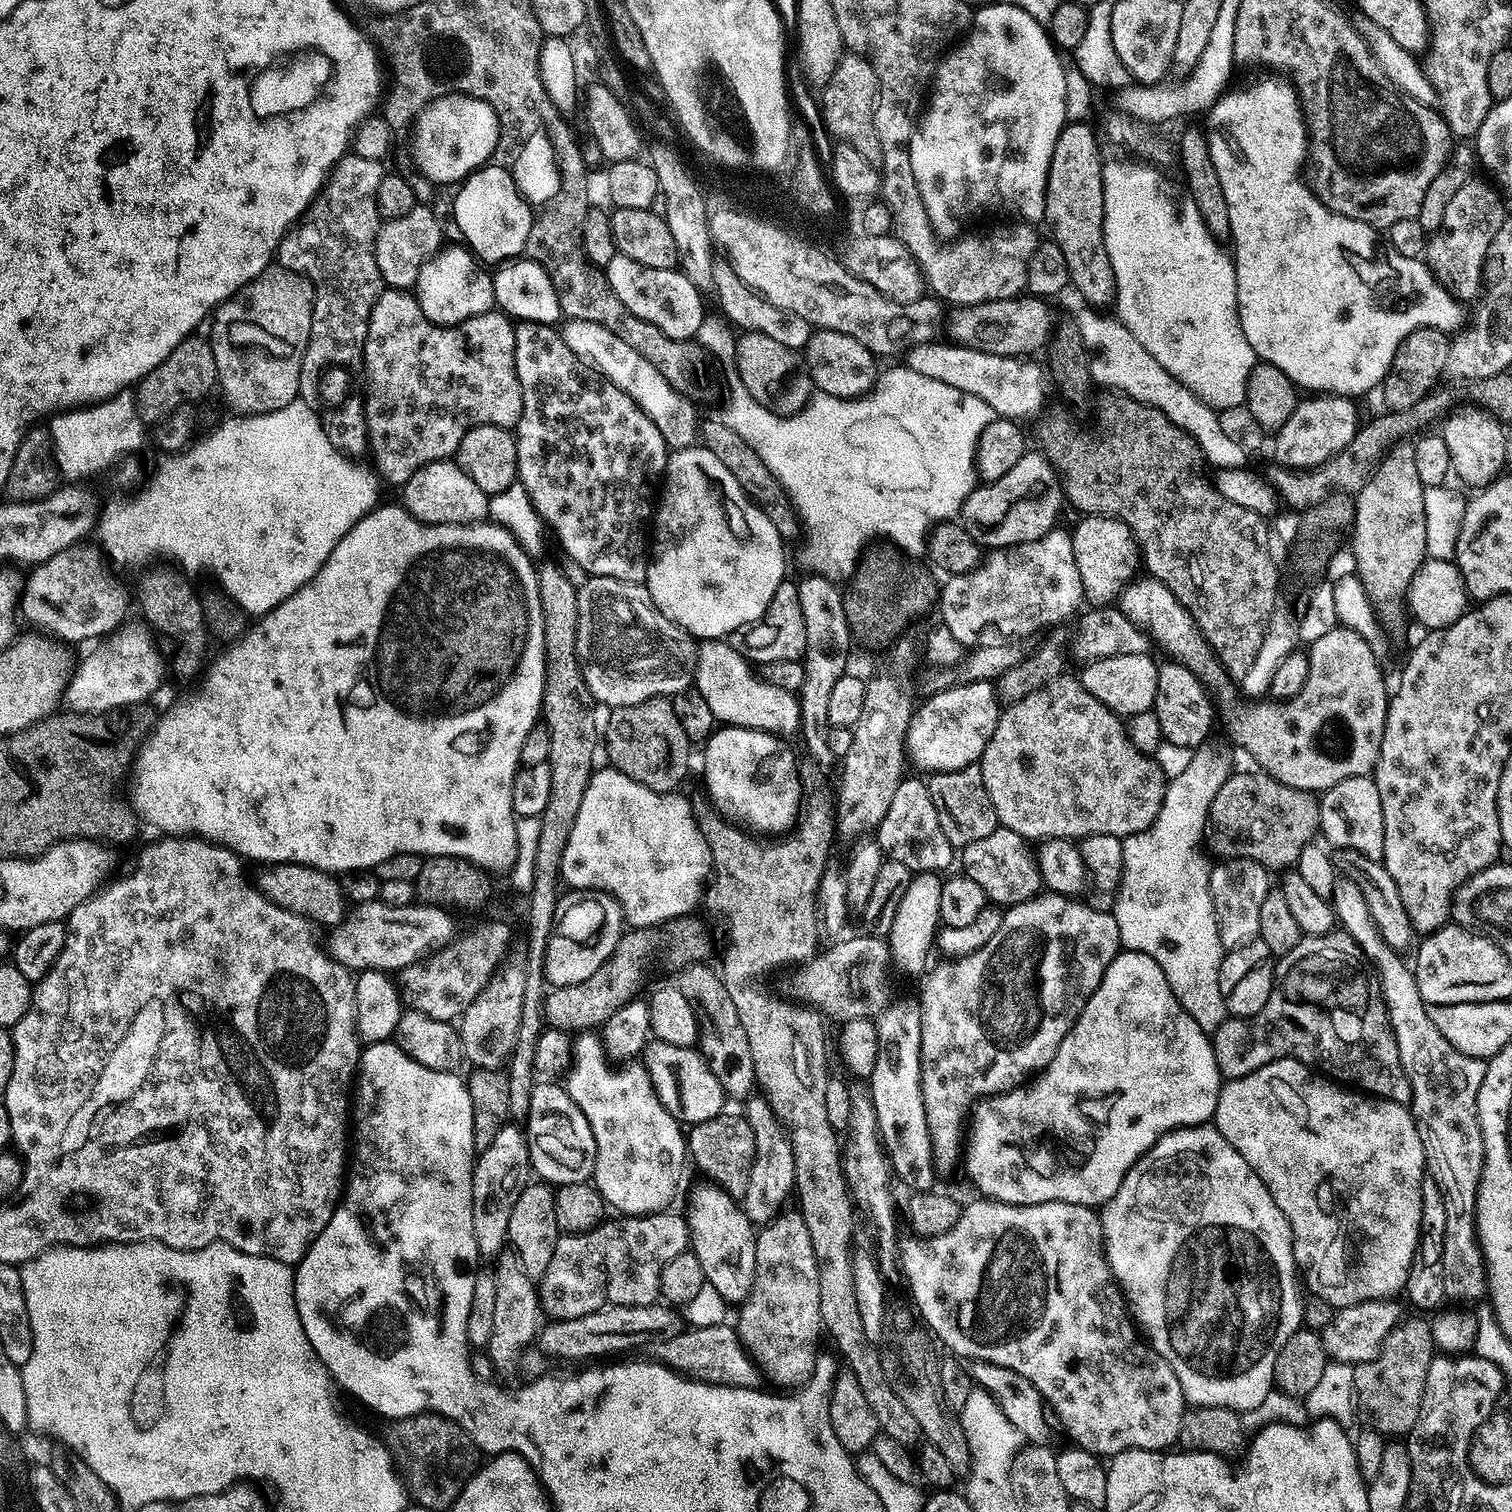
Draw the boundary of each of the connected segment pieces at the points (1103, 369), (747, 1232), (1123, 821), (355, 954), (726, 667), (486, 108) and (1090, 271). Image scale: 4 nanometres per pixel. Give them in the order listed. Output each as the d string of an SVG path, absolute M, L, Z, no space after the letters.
M1083 307L1077 310L1074 323L1088 349L1093 385L1113 388L1121 392L1121 397L1156 408L1192 439L1199 455L1201 452L1213 464L1213 469L1245 467L1245 450L1238 446L1238 442L1226 438L1217 409L1202 402L1185 384L1178 382L1178 378L1174 378L1170 370L1166 370L1166 366L1162 366L1162 362L1158 362L1158 358L1154 358L1154 354L1150 354L1150 350L1146 350L1146 346L1142 346L1142 342L1138 342L1138 338L1134 338L1134 334L1130 334L1130 330L1126 330L1124 323L1115 315L1099 316L1096 313L1099 311Z
M715 1186L696 1188L688 1202L686 1219L691 1236L690 1251L702 1262L707 1287L728 1304L740 1306L751 1294L755 1278L757 1233L743 1207L728 1192Z
M1071 674L1051 680L1034 694L1026 694L1022 702L1007 705L978 763L999 827L1014 830L1014 834L1029 842L1072 840L1096 834L1133 836L1146 831L1164 805L1166 777L1155 759L1133 747L1121 717L1091 696Z
M381 902L357 904L345 917L344 923L331 929L329 936L332 937L327 947L331 956L346 969L396 974L453 943L457 933L452 916L451 911L423 902L406 906L390 906Z
M727 639L705 640L699 645L694 688L706 698L721 725L753 728L779 738L795 737L801 731L799 699L789 689L762 678L761 673Z
M451 93L439 95L429 102L418 114L412 128L415 169L436 186L461 183L483 167L492 152L497 151L500 134L498 116L490 104L465 93Z
M1068 122L1064 125L1061 133L1058 134L1058 140L1054 145L1054 154L1050 162L1050 170L1048 171L1048 185L1046 186L1046 198L1044 199L1044 220L1046 224L1052 227L1051 239L1056 246L1061 250L1063 257L1066 260L1066 266L1069 268L1069 278L1071 287L1077 288L1082 295L1085 296L1087 303L1092 306L1100 306L1096 304L1113 303L1116 294L1116 275L1112 273L1112 263L1110 262L1110 254L1106 250L1106 242L1104 241L1104 166L1106 163L1105 157L1100 157L1100 140L1096 137L1096 132L1091 128L1088 122Z

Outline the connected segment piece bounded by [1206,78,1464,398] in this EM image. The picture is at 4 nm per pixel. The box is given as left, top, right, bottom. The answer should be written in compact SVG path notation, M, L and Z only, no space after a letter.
M1287 79L1260 80L1249 88L1240 88L1237 92L1225 91L1224 95L1212 105L1207 113L1206 131L1210 142L1210 154L1214 158L1214 170L1222 178L1222 190L1226 190L1226 206L1230 206L1230 236L1236 239L1234 263L1236 266L1236 287L1242 317L1242 331L1255 350L1257 357L1265 364L1273 364L1292 380L1297 389L1309 388L1312 394L1331 394L1360 398L1363 392L1371 388L1379 389L1384 376L1394 362L1398 346L1414 330L1436 328L1439 332L1455 333L1464 320L1461 301L1449 294L1436 280L1423 259L1402 258L1397 252L1389 250L1378 237L1377 229L1366 222L1346 218L1337 212L1331 212L1312 191L1309 181L1300 177L1300 160L1307 161L1310 156L1308 147L1308 126L1304 122L1304 113L1300 107L1300 98Z

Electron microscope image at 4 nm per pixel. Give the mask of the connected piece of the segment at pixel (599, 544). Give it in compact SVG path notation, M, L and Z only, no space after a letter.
M520 322L515 325L515 329L516 373L518 374L518 382L522 386L522 414L514 429L517 444L518 480L528 491L529 498L543 523L549 529L553 528L556 531L556 536L560 539L565 554L584 571L584 574L609 576L629 586L643 585L648 578L650 521L654 516L654 501L657 499L658 485L661 483L664 468L668 465L670 455L668 443L664 441L663 431L658 426L654 426L654 422L650 422L648 412L641 405L633 402L629 393L618 390L618 386L614 386L614 382L604 379L595 368L578 359L574 350L570 350L570 346L566 346L563 335L555 327L547 324Z

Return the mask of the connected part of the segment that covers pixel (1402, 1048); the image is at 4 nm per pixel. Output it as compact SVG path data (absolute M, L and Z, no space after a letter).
M1388 952L1388 964L1384 964L1380 956L1372 956L1367 963L1376 971L1378 992L1384 997L1388 1011L1388 1025L1392 1028L1404 1073L1412 1087L1410 1111L1424 1143L1424 1158L1427 1167L1437 1177L1454 1176L1458 1186L1456 1200L1460 1198L1460 1202L1470 1208L1470 1202L1476 1202L1476 1189L1484 1172L1484 1136L1476 1136L1480 1116L1478 1113L1472 1116L1472 1104L1478 1106L1478 1090L1482 1086L1486 1064L1481 1057L1458 1051L1444 1037L1442 1030L1430 1022L1415 971L1404 965L1405 957L1401 953L1392 956L1393 952Z

